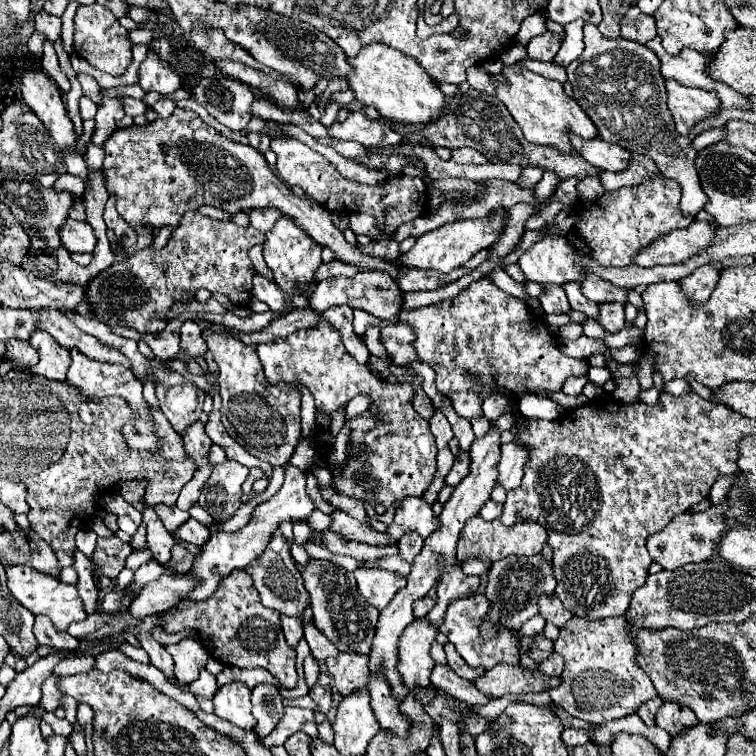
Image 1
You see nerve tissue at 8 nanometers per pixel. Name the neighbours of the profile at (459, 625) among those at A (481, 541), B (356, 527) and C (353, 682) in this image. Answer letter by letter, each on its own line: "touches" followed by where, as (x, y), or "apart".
A: apart
B: apart
C: apart

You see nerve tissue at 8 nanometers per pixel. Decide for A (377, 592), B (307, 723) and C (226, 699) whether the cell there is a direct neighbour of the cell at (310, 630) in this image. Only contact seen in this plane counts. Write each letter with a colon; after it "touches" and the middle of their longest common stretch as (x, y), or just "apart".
A: apart
B: apart
C: apart

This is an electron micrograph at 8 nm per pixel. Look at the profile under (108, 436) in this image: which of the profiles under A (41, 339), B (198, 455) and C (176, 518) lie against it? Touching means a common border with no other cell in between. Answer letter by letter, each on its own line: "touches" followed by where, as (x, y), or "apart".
A: touches (55, 380)
B: touches (187, 452)
C: touches (164, 504)

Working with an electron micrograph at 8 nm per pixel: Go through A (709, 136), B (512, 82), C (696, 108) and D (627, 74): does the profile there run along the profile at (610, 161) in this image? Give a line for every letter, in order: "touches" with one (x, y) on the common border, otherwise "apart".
A: apart
B: touches (579, 138)
C: apart
D: touches (615, 144)

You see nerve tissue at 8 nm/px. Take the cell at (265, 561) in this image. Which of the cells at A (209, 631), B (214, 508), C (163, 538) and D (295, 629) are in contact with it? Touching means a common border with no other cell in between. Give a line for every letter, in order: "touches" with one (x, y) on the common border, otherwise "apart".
A: touches (259, 595)
B: apart
C: apart
D: touches (293, 616)

